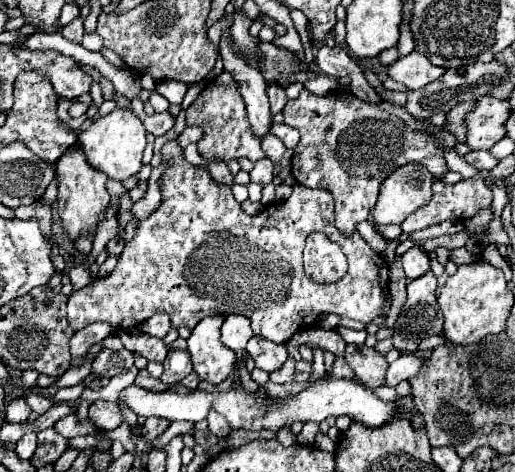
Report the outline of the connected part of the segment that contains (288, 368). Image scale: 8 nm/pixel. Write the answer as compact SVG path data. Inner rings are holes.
M289 358L281 370L275 370L269 374L269 380L277 382L277 384L285 384L285 382L291 382L293 380L293 370L295 370L295 360Z

